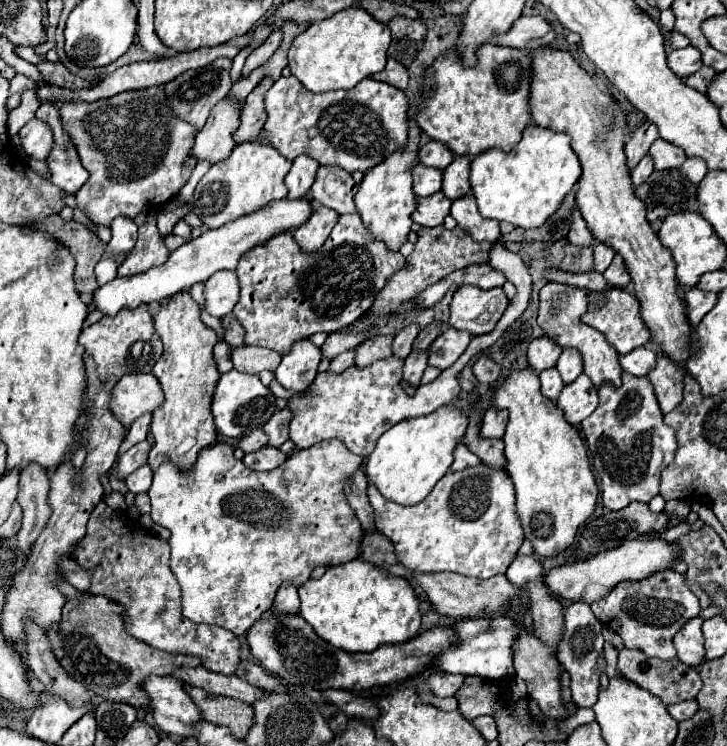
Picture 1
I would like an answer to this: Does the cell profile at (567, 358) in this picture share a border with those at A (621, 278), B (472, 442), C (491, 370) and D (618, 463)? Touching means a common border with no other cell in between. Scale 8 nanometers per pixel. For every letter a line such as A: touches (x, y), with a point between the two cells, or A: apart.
A: apart
B: apart
C: apart
D: apart

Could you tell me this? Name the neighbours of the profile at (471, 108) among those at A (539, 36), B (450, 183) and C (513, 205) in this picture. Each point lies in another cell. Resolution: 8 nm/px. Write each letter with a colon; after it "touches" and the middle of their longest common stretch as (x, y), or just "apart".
A: touches (511, 47)
B: touches (464, 154)
C: touches (501, 148)

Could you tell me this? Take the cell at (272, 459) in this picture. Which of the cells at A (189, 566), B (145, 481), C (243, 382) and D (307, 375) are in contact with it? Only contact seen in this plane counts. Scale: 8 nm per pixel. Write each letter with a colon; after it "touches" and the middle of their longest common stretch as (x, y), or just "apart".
A: touches (263, 470)
B: apart
C: apart
D: apart

